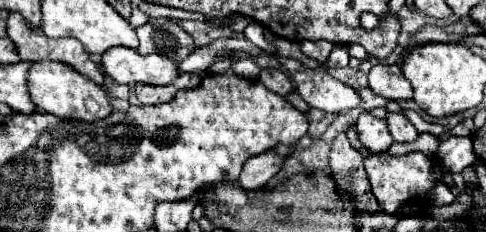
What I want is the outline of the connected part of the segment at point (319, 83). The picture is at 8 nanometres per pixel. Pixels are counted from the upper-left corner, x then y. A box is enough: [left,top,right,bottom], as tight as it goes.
[278,55,360,113]

